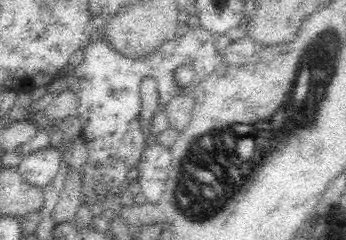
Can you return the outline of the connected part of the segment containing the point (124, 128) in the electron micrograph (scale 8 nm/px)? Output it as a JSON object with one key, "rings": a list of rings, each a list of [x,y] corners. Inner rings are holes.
{"rings":[[[202,28],[200,34],[192,34],[192,30],[186,32],[190,34],[176,33],[172,40],[164,42],[162,46],[140,58],[122,56],[101,34],[96,42],[90,42],[82,48],[83,59],[73,73],[79,86],[79,105],[75,114],[80,123],[78,142],[83,150],[79,165],[81,204],[88,204],[91,209],[100,200],[103,204],[102,210],[106,212],[108,200],[112,196],[120,196],[122,192],[126,192],[126,188],[131,188],[128,185],[128,172],[139,165],[141,154],[147,146],[139,119],[140,84],[144,78],[154,78],[160,91],[160,107],[152,126],[152,132],[156,135],[169,127],[165,111],[168,100],[182,91],[192,92],[210,72],[226,64],[216,47],[216,33],[206,28]],[[180,66],[189,66],[194,70],[192,80],[184,88],[178,86],[174,79]]]}

